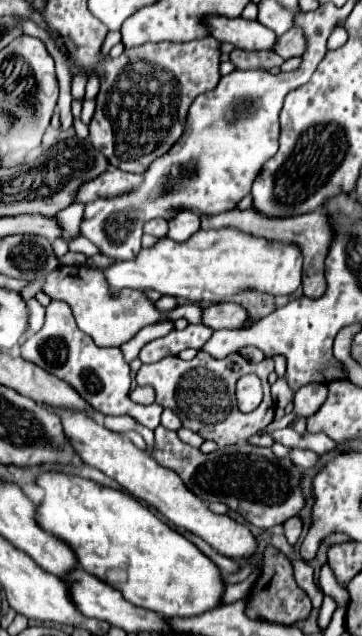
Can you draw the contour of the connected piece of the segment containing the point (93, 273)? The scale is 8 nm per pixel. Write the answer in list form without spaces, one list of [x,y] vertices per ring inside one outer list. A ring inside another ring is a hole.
[[[61,266],[53,270],[45,280],[43,292],[49,294],[53,300],[67,302],[71,310],[75,310],[75,320],[77,320],[79,330],[89,334],[97,346],[111,346],[111,348],[125,344],[143,326],[153,324],[161,318],[169,318],[169,320],[187,318],[189,322],[201,322],[201,314],[203,314],[199,304],[183,304],[163,314],[155,310],[153,302],[139,290],[121,290],[121,294],[109,294],[103,272],[87,268],[87,266]]]

